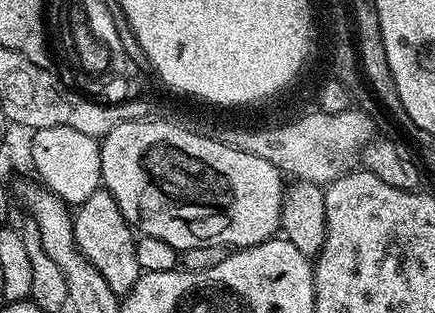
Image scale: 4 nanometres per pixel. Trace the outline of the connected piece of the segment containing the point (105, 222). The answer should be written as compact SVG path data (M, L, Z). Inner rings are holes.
M105 189L92 193L88 201L77 204L73 217L74 244L80 249L80 253L93 265L96 273L100 273L104 281L108 281L108 289L112 289L119 297L129 295L140 274L136 257L138 245L135 232L120 213L120 205L116 205L112 193Z

